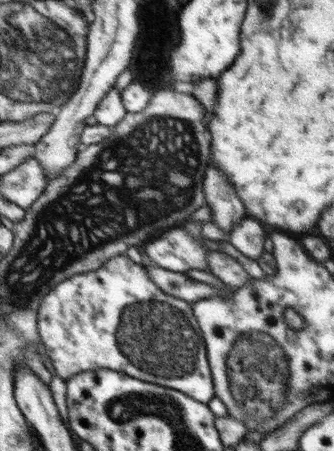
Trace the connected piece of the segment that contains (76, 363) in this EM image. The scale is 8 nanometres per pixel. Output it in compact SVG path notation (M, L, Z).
M127 254L117 255L109 259L100 269L69 277L67 280L55 285L48 293L42 295L39 304L37 326L41 343L46 350L46 355L52 360L52 371L58 374L60 379L64 379L65 382L77 373L91 372L95 369L100 369L100 367L106 367L106 369L113 369L114 371L125 373L125 375L129 377L138 377L140 381L158 383L158 385L162 385L162 387L176 389L176 391L185 393L187 396L193 397L196 401L202 402L203 404L207 404L208 401L215 396L211 369L209 368L209 361L207 360L207 349L199 323L194 317L192 304L161 291L150 279L149 273L145 270L145 266L132 262Z

